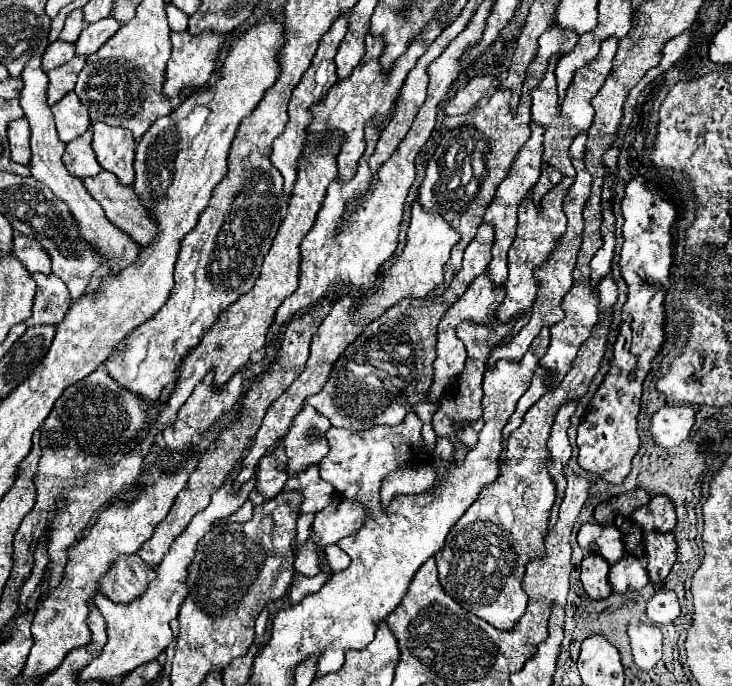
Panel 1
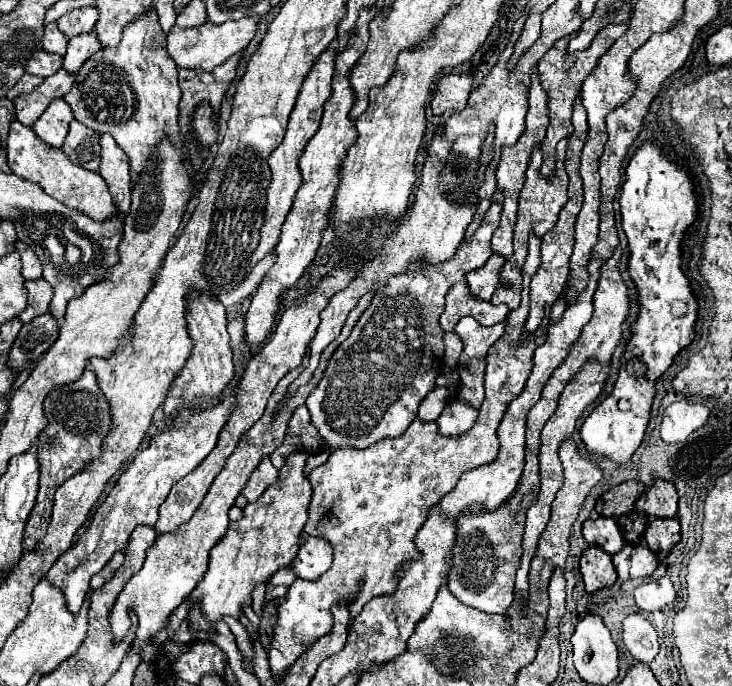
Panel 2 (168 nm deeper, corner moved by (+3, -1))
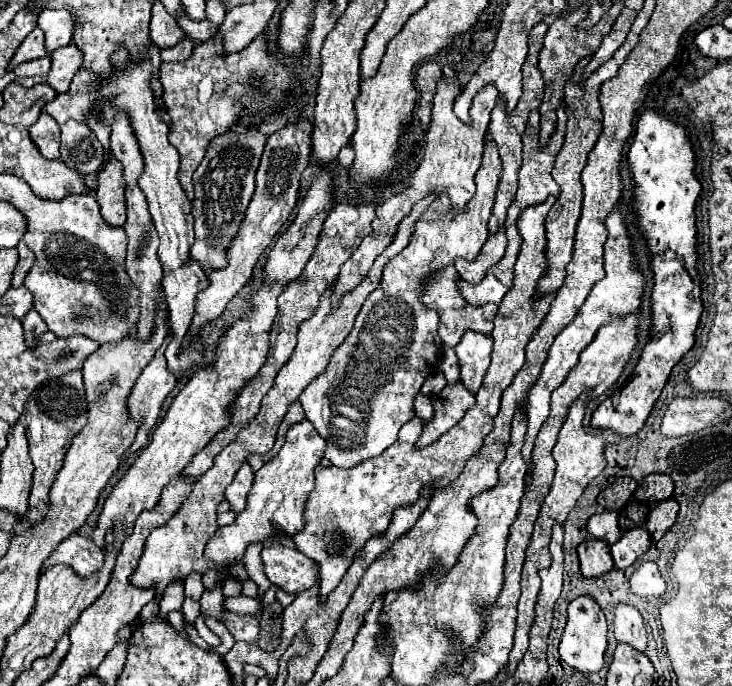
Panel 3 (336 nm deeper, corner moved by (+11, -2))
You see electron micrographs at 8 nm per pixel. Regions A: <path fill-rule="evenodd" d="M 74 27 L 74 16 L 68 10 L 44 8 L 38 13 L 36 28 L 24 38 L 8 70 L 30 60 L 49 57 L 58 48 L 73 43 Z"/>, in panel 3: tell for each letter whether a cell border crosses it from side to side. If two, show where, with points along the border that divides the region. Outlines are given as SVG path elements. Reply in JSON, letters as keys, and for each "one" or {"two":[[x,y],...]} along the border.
{"A":{"two":[[37,27],[42,30],[45,47],[50,53]]}}

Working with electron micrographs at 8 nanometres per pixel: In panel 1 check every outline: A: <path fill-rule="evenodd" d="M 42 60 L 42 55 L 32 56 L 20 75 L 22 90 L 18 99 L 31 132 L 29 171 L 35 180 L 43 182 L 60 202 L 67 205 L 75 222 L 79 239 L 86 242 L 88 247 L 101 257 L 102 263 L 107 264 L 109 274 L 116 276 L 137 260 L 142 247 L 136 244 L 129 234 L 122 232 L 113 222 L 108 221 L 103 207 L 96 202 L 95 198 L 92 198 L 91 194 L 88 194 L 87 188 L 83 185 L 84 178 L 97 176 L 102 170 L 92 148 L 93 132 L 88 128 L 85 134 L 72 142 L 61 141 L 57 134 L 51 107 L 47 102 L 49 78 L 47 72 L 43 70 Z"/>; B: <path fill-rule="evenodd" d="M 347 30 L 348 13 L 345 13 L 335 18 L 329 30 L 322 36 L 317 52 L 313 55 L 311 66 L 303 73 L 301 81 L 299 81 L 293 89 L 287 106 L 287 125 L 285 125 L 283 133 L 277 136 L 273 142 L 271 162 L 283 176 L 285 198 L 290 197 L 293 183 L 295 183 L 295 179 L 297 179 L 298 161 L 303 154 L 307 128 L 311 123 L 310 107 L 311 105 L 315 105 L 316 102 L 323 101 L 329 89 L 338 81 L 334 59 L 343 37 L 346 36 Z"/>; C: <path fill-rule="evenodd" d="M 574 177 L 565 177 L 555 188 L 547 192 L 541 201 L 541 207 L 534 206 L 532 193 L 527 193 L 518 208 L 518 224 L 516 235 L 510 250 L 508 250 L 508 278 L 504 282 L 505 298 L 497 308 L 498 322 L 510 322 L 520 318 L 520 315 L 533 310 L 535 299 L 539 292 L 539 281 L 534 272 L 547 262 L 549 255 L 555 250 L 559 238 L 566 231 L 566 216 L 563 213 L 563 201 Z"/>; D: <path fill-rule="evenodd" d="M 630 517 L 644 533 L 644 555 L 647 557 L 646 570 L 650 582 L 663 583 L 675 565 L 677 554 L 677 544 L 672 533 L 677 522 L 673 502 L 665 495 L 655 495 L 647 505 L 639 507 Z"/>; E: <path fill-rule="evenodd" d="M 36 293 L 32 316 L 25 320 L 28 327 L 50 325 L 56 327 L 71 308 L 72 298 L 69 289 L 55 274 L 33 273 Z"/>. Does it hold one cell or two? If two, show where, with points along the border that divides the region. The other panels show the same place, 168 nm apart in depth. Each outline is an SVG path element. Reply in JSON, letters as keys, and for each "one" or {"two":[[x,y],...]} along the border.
{"A":{"two":[[66,143],[61,161],[64,167],[81,181]]},"B":"one","C":"one","D":{"two":[[644,533],[648,531],[671,533]]},"E":"one"}

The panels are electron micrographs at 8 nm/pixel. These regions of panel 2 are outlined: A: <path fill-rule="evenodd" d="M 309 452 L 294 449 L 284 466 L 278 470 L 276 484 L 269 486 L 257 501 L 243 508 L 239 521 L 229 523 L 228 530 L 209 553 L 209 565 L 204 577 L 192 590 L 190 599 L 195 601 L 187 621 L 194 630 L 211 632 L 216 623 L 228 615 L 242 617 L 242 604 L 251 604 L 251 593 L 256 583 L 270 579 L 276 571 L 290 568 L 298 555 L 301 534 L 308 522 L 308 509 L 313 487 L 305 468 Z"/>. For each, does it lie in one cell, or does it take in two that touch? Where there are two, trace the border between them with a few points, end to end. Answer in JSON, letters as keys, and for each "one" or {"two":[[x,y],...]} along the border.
{"A":"one"}

